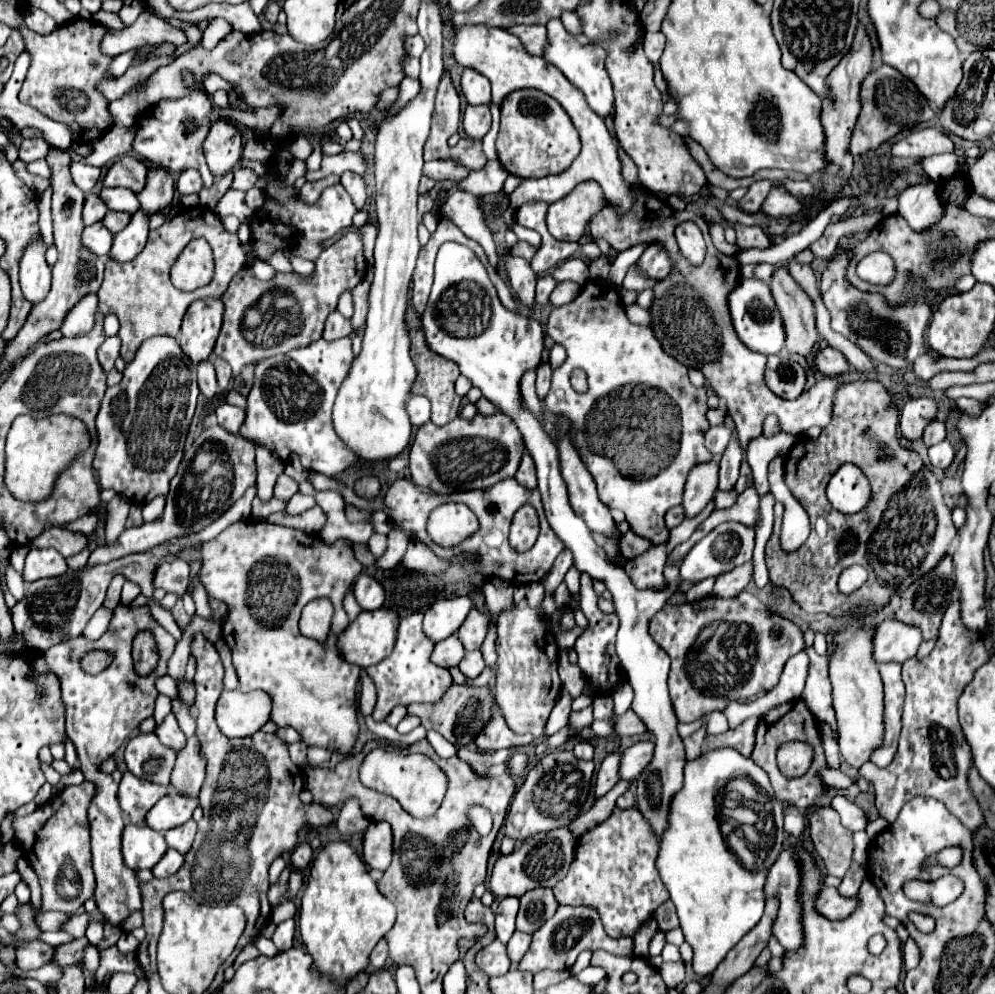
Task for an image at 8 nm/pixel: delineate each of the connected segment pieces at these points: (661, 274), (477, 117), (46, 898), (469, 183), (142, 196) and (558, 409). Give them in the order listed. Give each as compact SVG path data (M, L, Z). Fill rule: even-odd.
M648 245L638 261L642 269L640 273L646 275L646 279L664 279L670 273L670 257L666 255L664 247Z
M488 105L482 107L466 107L462 117L462 129L470 139L482 141L482 137L490 131L490 109Z
M84 781L82 785L66 787L60 795L52 797L46 805L38 807L34 813L16 819L16 841L22 849L22 855L28 859L32 869L36 871L42 885L42 911L62 911L76 913L84 905L86 899L94 895L94 871L92 871L92 853L90 853L90 823L88 823L88 805L96 793L96 783Z
M488 161L482 169L472 171L464 181L456 185L456 189L470 191L474 195L490 195L504 193L504 181L508 173L502 169L500 161Z
M150 169L146 187L138 193L140 211L146 215L160 213L168 209L174 201L174 179L168 175L168 171L162 169Z
M590 279L572 303L554 307L546 333L556 343L564 345L568 355L552 373L552 387L544 401L546 409L554 415L558 413L572 419L572 441L598 485L600 501L610 509L624 511L632 533L648 539L652 545L666 543L670 531L664 525L664 513L682 503L682 489L690 469L714 459L704 447L704 435L710 429L706 419L706 387L696 389L688 381L688 369L670 359L670 355L658 347L650 327L632 325L628 321L620 295L614 291L610 281ZM572 369L584 369L588 373L588 393L580 395L572 389Z

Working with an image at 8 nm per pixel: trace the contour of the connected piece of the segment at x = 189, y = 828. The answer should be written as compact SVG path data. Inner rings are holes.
M192 819L188 823L184 823L180 827L174 827L174 829L164 833L168 847L180 851L182 855L186 855L190 851L194 835L196 835L196 821L192 821Z

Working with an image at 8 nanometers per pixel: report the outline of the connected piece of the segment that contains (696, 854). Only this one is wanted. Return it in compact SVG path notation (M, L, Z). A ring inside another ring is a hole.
M706 751L698 759L686 763L684 775L684 787L678 795L674 795L670 805L670 827L662 837L656 867L666 889L670 891L670 899L676 905L686 943L694 949L694 973L698 977L708 977L726 953L760 921L764 913L764 883L768 875L768 871L744 869L736 855L732 855L720 829L718 806L714 799L726 783L736 777L750 777L754 785L772 799L776 839L765 861L766 870L770 869L780 849L783 849L784 815L782 805L774 799L766 773L752 759L738 755L738 751Z

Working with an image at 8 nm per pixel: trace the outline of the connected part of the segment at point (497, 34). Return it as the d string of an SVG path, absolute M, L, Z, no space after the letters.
M452 25L454 35L452 35L452 45L454 45L454 59L458 65L462 65L464 69L474 69L478 73L482 73L484 77L490 79L492 83L492 101L500 105L500 101L516 89L524 89L524 87L534 87L540 89L544 93L548 93L550 97L554 97L570 115L574 127L580 133L580 141L582 141L582 151L580 155L574 159L574 163L570 165L570 169L566 169L560 175L550 175L550 177L542 177L542 179L530 179L530 181L522 181L520 187L510 193L510 205L512 207L520 207L522 203L528 201L546 201L546 203L554 203L558 199L562 199L572 187L576 187L580 181L586 179L594 179L600 183L602 191L604 191L605 199L608 199L612 205L616 205L618 211L626 211L636 203L636 193L626 185L626 181L622 179L622 165L616 153L616 143L612 139L612 135L608 133L604 119L600 115L594 115L594 111L588 107L584 93L574 87L554 65L546 63L542 57L536 55L528 55L520 43L518 37L510 35L506 29L500 27L488 27L488 25L462 25L456 27Z

